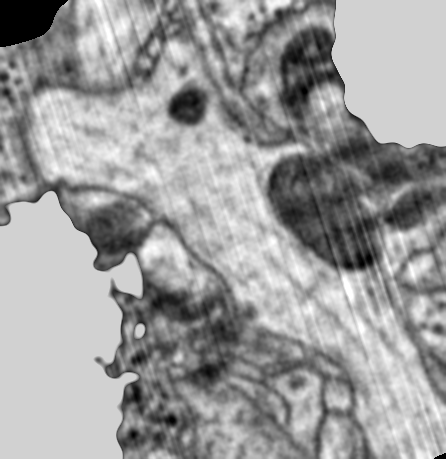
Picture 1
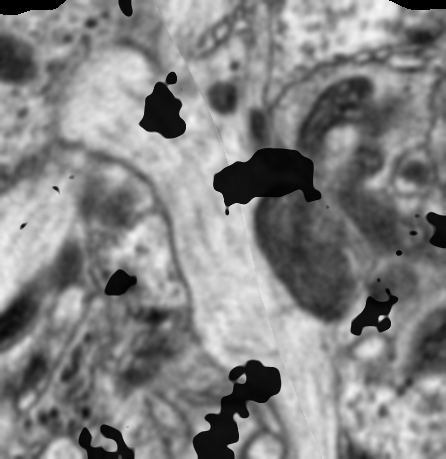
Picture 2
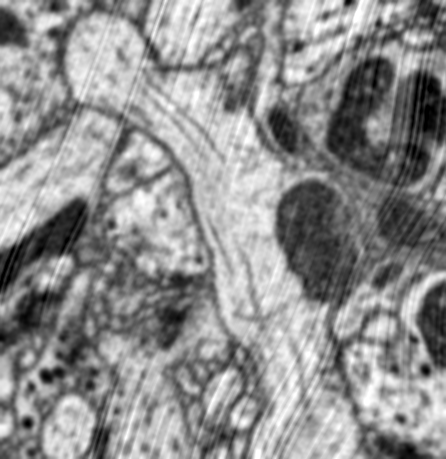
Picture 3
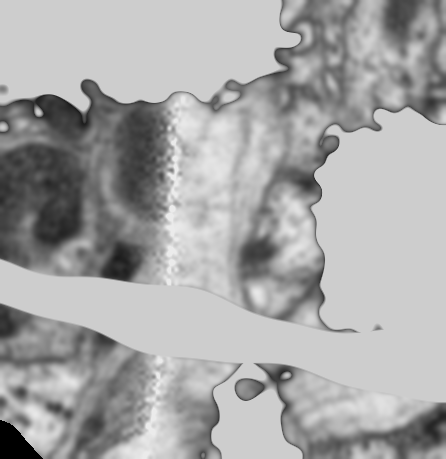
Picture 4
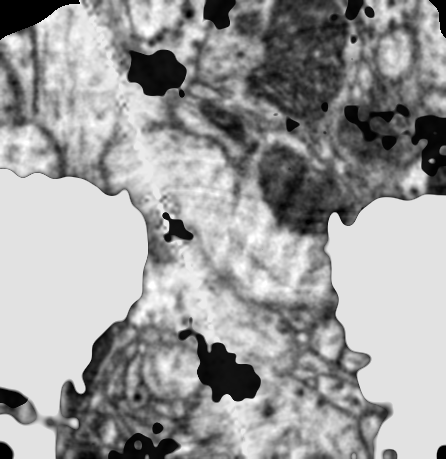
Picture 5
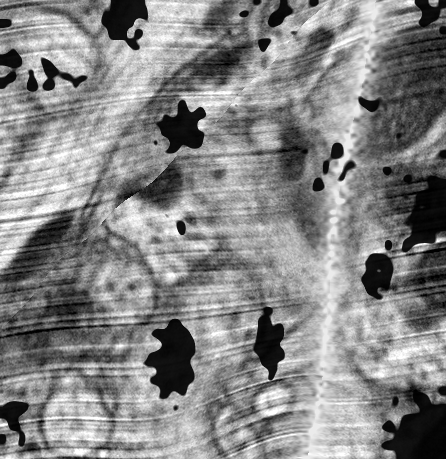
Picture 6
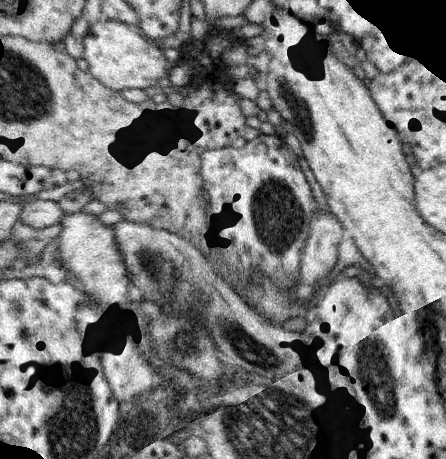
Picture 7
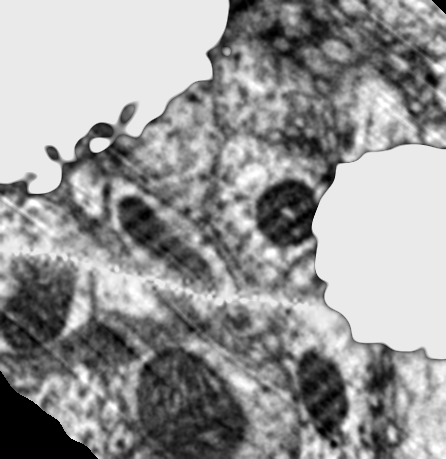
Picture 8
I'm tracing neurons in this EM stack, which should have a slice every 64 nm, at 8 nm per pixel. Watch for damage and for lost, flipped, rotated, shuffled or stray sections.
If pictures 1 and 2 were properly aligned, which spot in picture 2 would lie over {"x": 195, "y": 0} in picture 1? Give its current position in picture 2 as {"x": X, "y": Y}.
{"x": 270, "y": 13}

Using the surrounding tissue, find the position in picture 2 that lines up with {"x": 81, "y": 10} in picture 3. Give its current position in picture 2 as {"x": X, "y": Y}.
{"x": 82, "y": 40}

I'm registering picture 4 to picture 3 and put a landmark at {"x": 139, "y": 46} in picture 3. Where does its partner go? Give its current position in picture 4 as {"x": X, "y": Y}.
{"x": 202, "y": 445}

